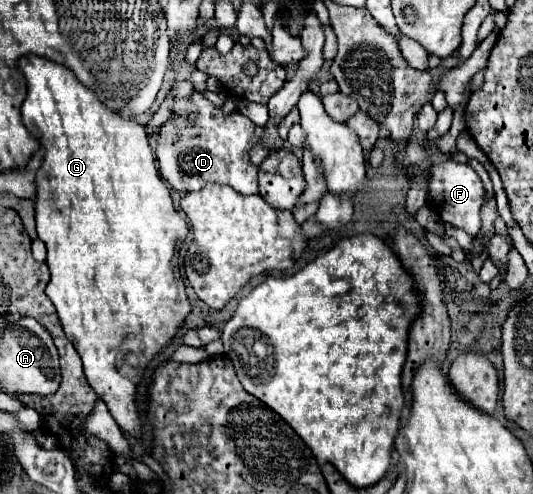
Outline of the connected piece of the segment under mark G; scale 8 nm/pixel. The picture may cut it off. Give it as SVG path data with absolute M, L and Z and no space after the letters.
M24 55L18 59L18 69L26 79L26 99L20 107L22 113L22 123L24 127L38 139L38 143L44 147L44 157L42 157L42 165L36 171L36 231L38 231L38 239L44 241L44 245L48 247L48 257L46 257L46 265L50 269L50 283L46 287L46 295L48 299L54 303L60 323L64 327L66 337L72 341L72 345L76 347L82 363L84 363L84 375L88 379L88 383L92 385L92 389L96 391L96 395L106 403L108 411L112 413L114 421L128 431L134 437L140 437L140 419L136 413L136 405L134 405L134 395L136 395L136 385L142 377L142 371L146 369L148 361L174 337L174 333L178 331L178 327L184 323L186 315L190 313L190 303L184 291L184 283L180 279L179 272L179 254L177 250L178 241L184 239L188 235L188 225L186 221L178 215L178 211L174 209L172 197L168 187L162 183L158 169L156 169L156 159L150 147L150 137L144 129L144 125L140 125L136 119L124 117L118 111L108 109L104 103L100 103L100 99L96 99L94 91L88 91L86 85L82 85L74 71L70 67L64 67L64 63L56 63L50 59L44 59L40 55Z

